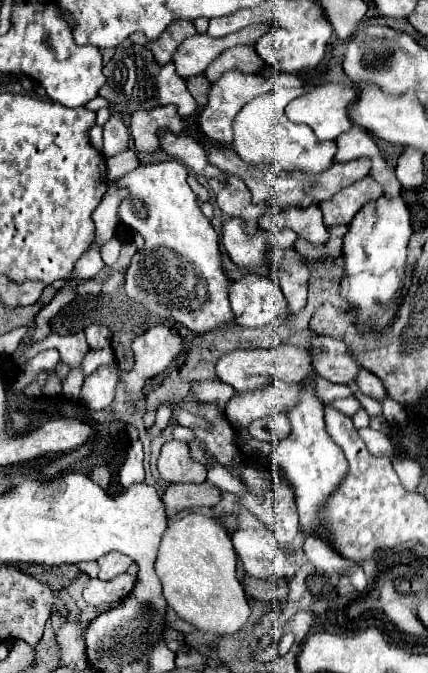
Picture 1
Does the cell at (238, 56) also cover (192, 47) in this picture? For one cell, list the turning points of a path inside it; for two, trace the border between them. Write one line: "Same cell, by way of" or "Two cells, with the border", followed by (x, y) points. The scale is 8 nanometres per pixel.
Two cells, with the border (204, 74), (204, 72), (207, 70), (207, 67), (220, 54), (222, 54), (222, 52), (225, 52), (228, 48), (233, 48), (237, 45), (255, 45)

